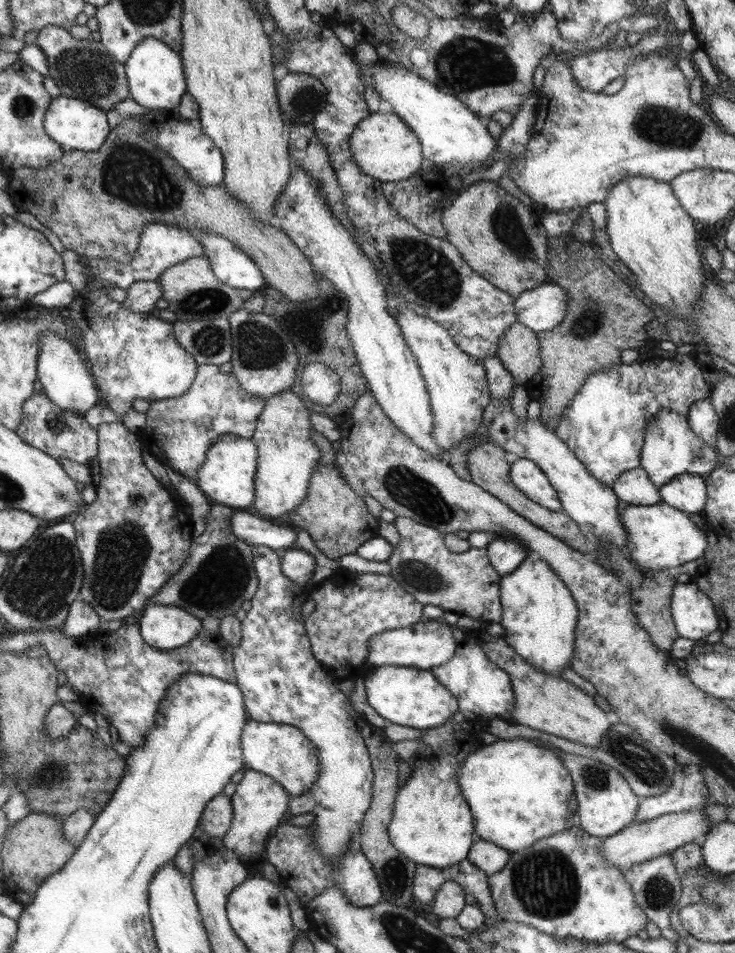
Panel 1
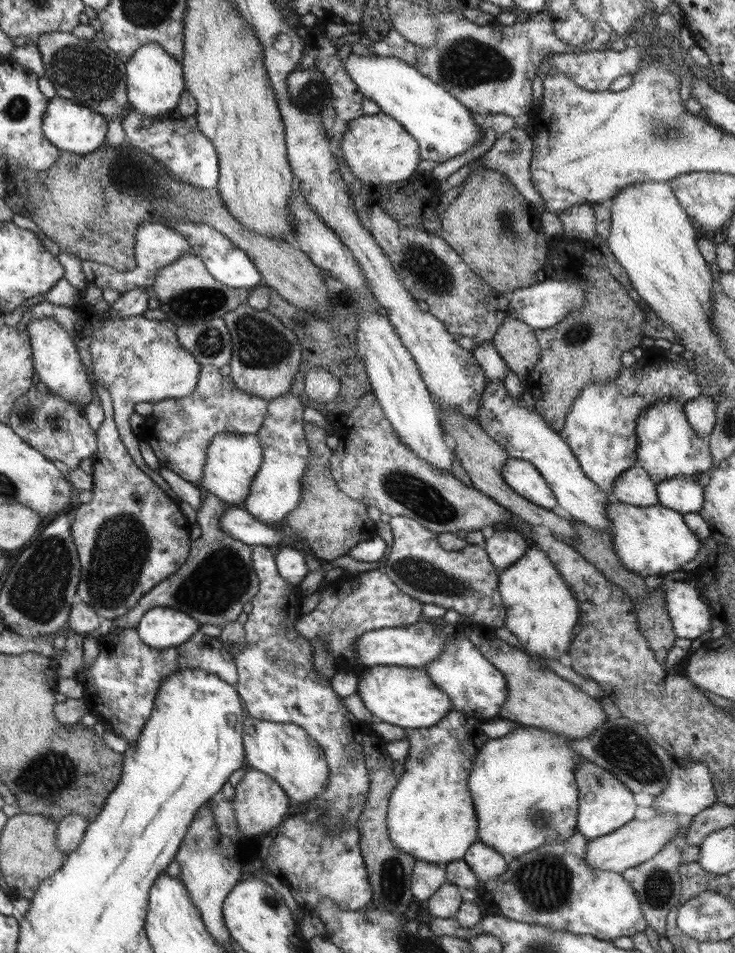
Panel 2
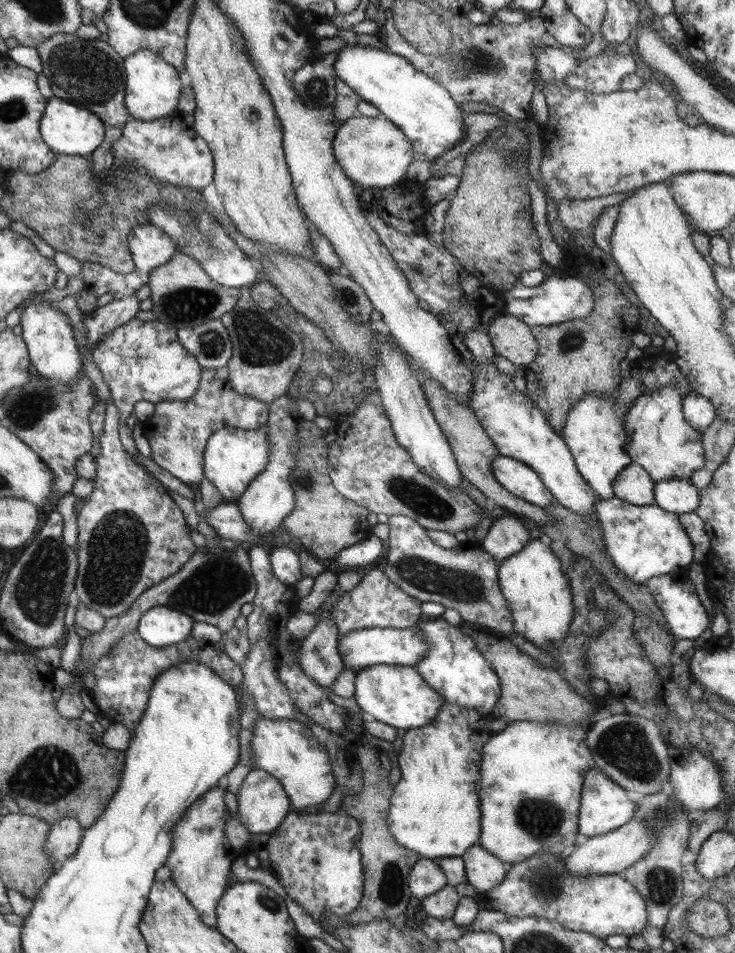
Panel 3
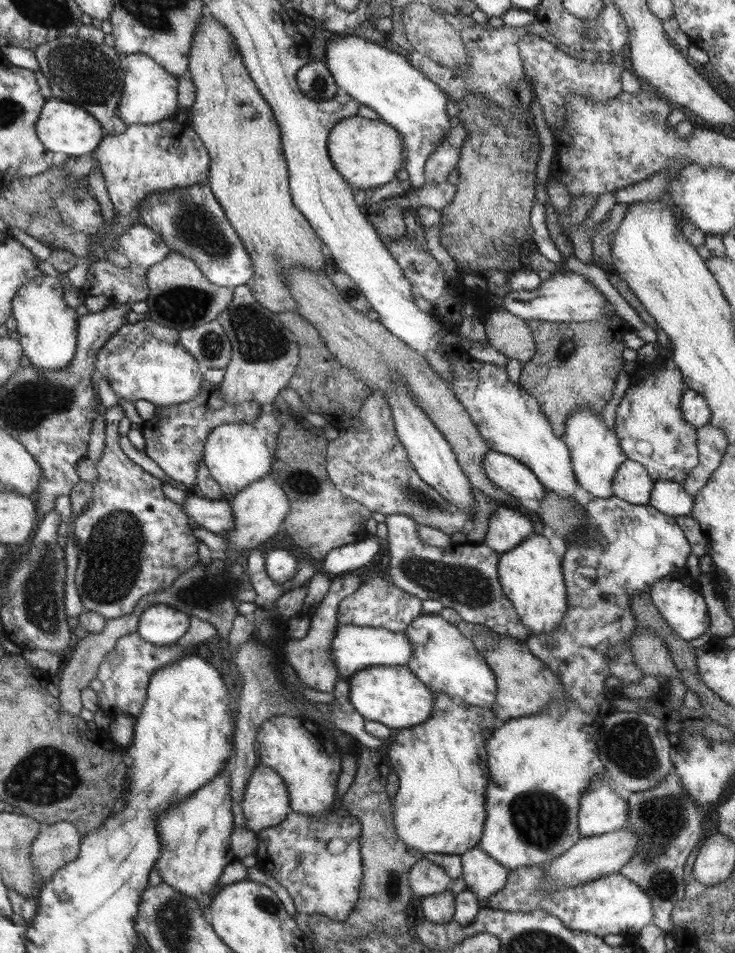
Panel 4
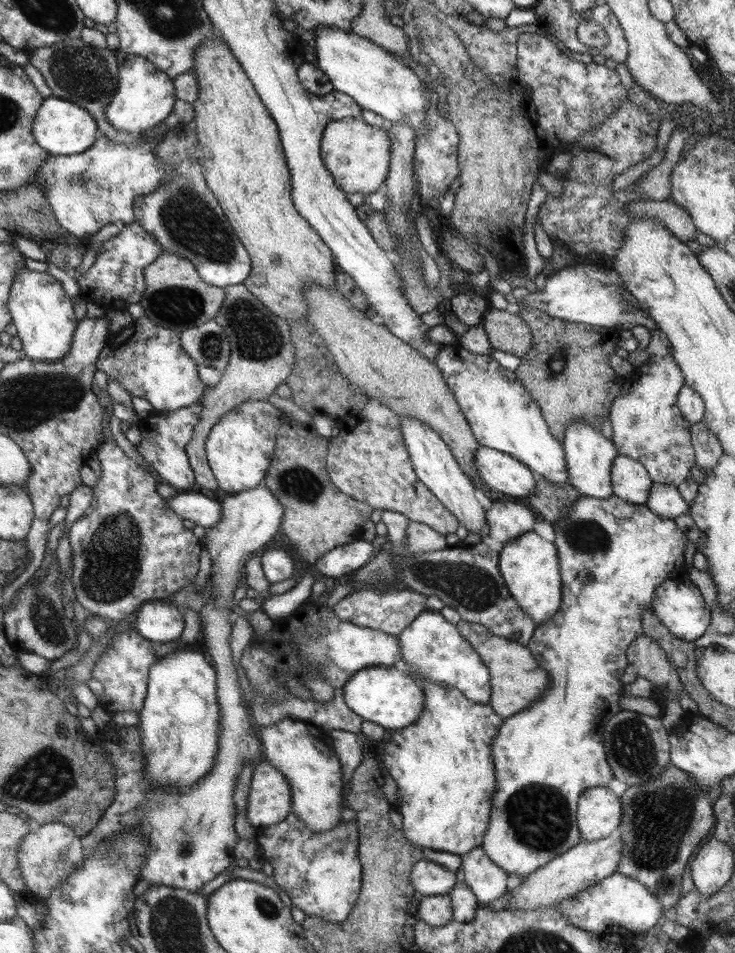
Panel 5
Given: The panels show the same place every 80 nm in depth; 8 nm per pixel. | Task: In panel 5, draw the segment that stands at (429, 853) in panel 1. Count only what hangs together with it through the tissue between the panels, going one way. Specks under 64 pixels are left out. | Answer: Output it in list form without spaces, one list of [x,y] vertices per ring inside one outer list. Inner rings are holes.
[[[416,673],[412,674],[412,677],[416,678],[418,683],[421,685],[424,695],[424,706],[421,713],[418,715],[418,720],[406,726],[406,728],[401,728],[395,730],[390,734],[390,742],[384,744],[382,748],[382,760],[384,760],[384,768],[387,770],[386,775],[389,775],[397,784],[397,816],[401,818],[401,822],[398,823],[402,834],[408,842],[412,842],[416,847],[420,848],[431,848],[439,851],[451,852],[452,854],[463,855],[470,852],[472,849],[482,847],[482,842],[484,839],[484,834],[488,829],[488,822],[490,821],[491,811],[492,811],[492,797],[494,796],[494,791],[496,790],[496,771],[494,759],[492,756],[492,739],[497,735],[499,728],[502,726],[504,719],[498,716],[493,711],[493,708],[488,704],[482,704],[474,702],[469,698],[466,698],[462,692],[458,691],[457,688],[441,685],[434,682],[432,679],[427,679],[426,677],[420,678]]]

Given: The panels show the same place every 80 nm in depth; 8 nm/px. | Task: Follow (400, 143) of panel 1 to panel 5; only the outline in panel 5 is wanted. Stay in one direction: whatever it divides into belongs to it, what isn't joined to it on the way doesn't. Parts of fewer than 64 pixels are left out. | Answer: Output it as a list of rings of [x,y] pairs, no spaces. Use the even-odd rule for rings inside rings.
[[[362,117],[330,122],[322,133],[321,155],[325,167],[340,190],[344,190],[346,194],[372,194],[380,188],[388,174],[391,140],[388,138],[387,127],[372,127]]]

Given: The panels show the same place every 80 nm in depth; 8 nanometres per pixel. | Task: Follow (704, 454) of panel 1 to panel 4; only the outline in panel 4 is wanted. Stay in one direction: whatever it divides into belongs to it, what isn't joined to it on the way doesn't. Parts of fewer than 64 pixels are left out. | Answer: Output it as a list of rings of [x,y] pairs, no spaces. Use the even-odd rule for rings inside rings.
[[[661,359],[661,361],[665,362],[666,368],[662,369],[659,374],[650,375],[642,384],[630,385],[627,389],[616,409],[614,429],[624,455],[629,460],[642,464],[652,480],[683,483],[700,462],[696,448],[697,427],[688,424],[681,411],[681,398],[686,387],[680,369],[676,368],[676,363],[672,359]]]

